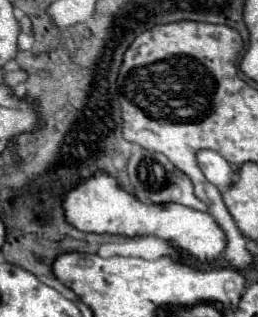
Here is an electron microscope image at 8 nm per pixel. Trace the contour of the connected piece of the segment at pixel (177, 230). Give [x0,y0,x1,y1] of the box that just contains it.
[63,173,227,261]

